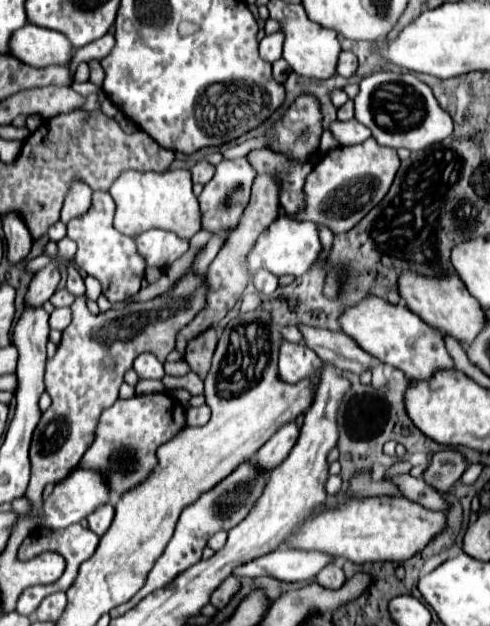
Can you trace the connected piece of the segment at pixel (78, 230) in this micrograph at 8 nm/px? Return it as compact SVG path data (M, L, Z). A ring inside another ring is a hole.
M101 190L93 192L91 208L83 216L69 220L67 236L77 242L77 254L75 254L77 268L101 282L101 294L109 302L127 302L141 288L145 260L137 254L135 242L129 236L123 236L119 230L115 230L113 214L115 214L115 202L111 194Z

